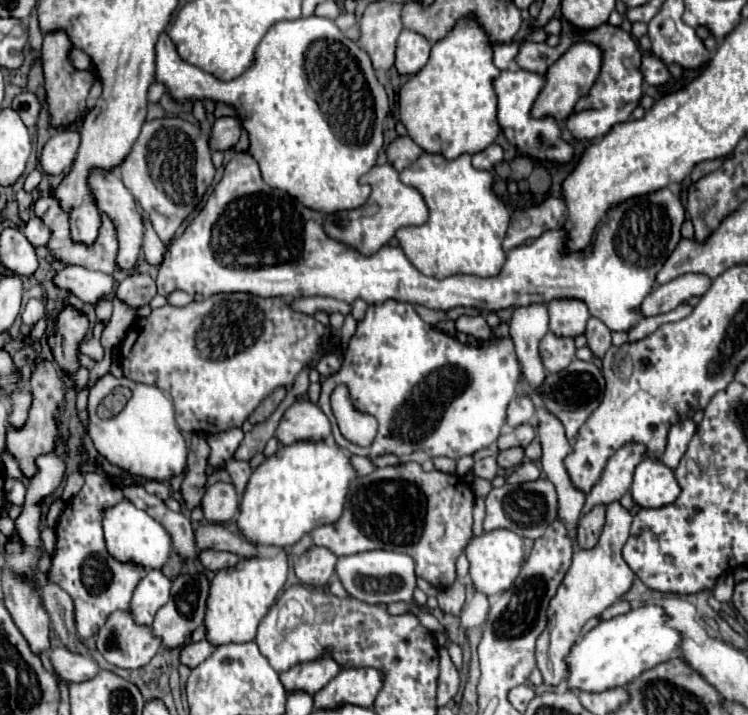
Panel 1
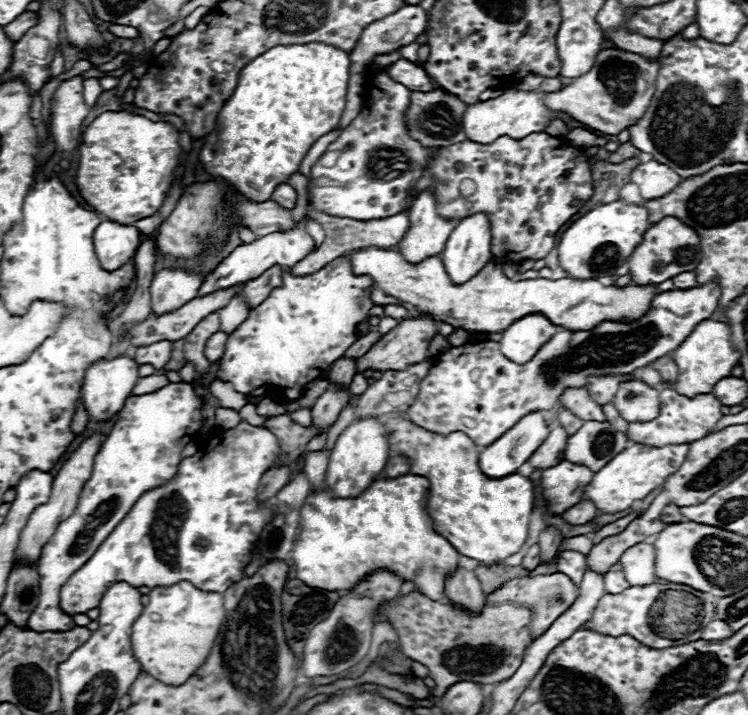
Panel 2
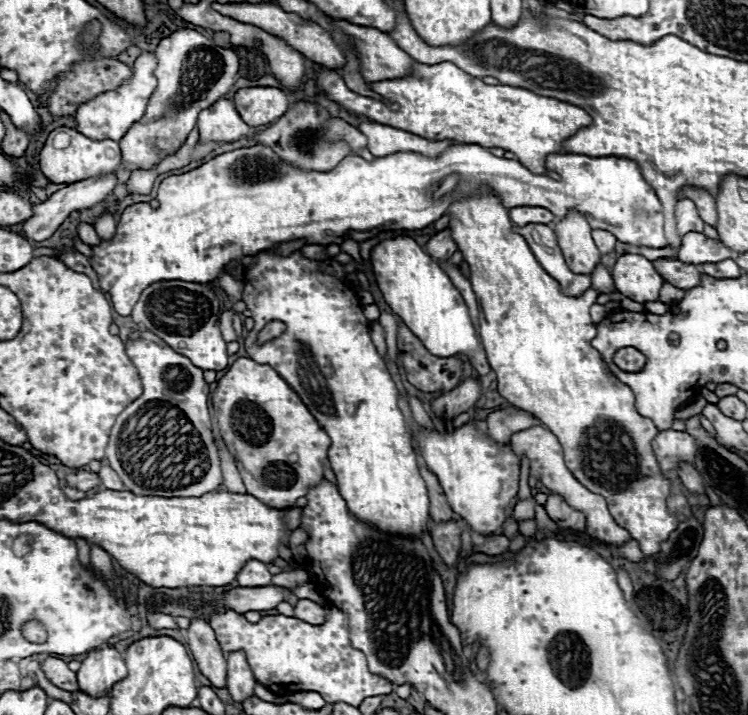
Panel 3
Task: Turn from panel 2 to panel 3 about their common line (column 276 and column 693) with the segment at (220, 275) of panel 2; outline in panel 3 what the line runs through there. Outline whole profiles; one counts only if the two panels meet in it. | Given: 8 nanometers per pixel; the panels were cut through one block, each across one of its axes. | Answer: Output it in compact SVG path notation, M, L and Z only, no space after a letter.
M688 232L682 238L682 246L678 250L678 260L684 264L716 264L726 258L732 258L732 250L726 248L720 240L712 240L700 232Z

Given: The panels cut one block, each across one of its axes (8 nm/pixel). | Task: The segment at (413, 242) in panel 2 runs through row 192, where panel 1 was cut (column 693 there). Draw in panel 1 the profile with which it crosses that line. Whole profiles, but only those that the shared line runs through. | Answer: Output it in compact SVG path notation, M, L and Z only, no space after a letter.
M686 418L678 424L672 424L670 426L670 432L668 432L668 442L666 442L666 450L662 454L662 462L668 466L668 468L676 468L680 458L684 456L686 448L688 448L688 442L690 438L694 436L696 432L696 424L692 418Z

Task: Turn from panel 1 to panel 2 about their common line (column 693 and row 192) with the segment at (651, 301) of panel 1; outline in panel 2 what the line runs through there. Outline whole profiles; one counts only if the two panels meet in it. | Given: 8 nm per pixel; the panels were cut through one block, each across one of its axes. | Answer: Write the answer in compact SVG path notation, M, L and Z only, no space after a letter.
M280 184L274 190L272 200L276 200L278 204L282 204L284 208L294 208L296 206L296 190L290 184Z

